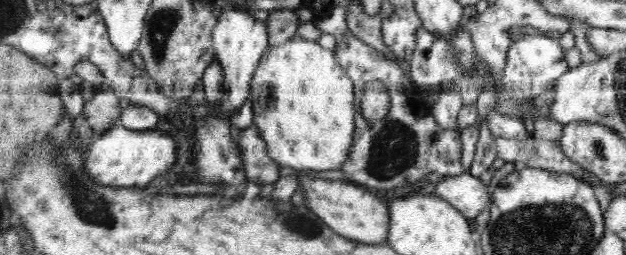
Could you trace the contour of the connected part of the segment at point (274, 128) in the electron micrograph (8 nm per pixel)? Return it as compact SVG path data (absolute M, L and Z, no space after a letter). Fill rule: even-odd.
M292 37L291 40L284 41L283 44L269 46L263 53L262 59L259 60L258 66L255 68L254 76L250 83L250 94L248 96L252 109L254 109L254 127L258 129L259 135L266 143L268 154L278 163L285 167L300 171L302 169L326 171L339 170L343 165L343 161L347 159L350 152L351 141L353 140L353 132L355 129L355 111L353 106L353 82L348 78L346 72L338 64L336 50L328 50L322 48L318 41L305 40L304 37Z

